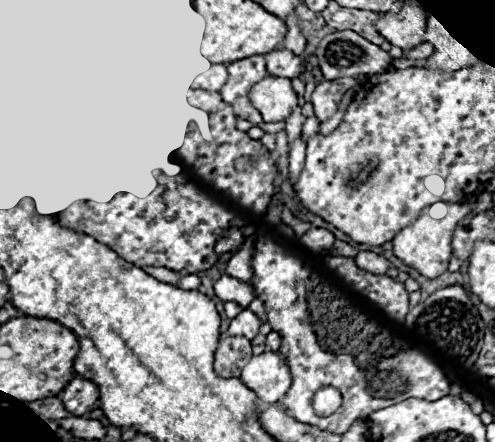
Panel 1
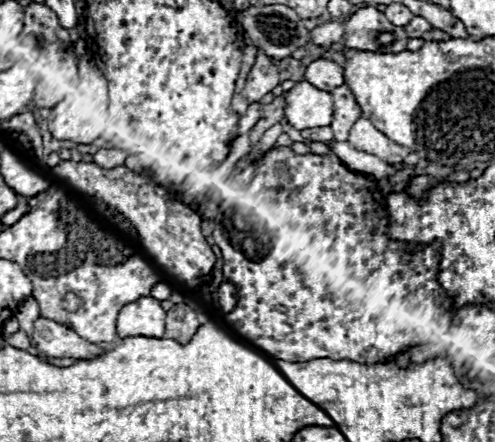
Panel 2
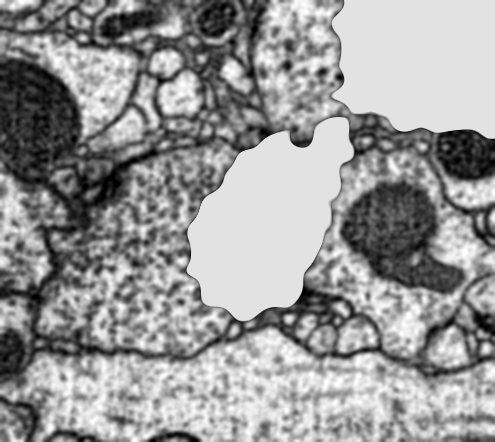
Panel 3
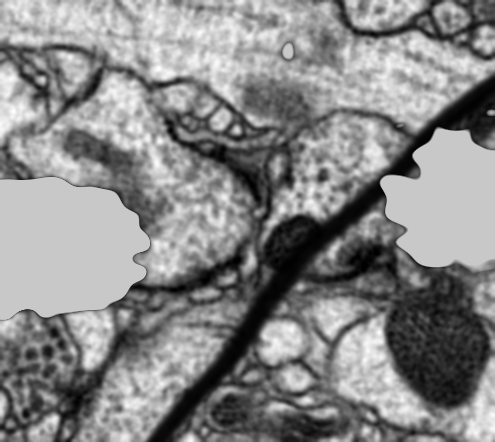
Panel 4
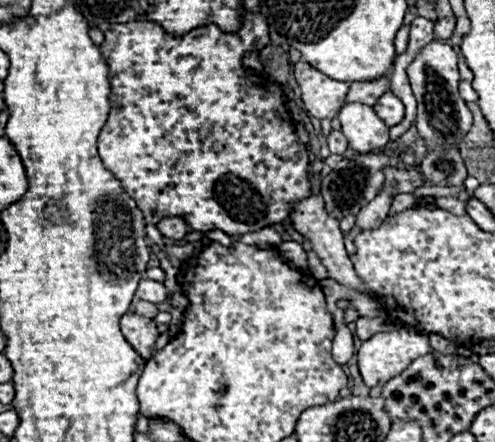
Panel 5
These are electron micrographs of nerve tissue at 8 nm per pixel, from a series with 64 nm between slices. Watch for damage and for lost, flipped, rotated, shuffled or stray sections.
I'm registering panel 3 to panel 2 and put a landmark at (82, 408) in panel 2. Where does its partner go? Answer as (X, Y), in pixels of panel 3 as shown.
(414, 418)

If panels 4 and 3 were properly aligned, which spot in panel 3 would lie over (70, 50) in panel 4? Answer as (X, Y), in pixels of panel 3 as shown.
(457, 367)

